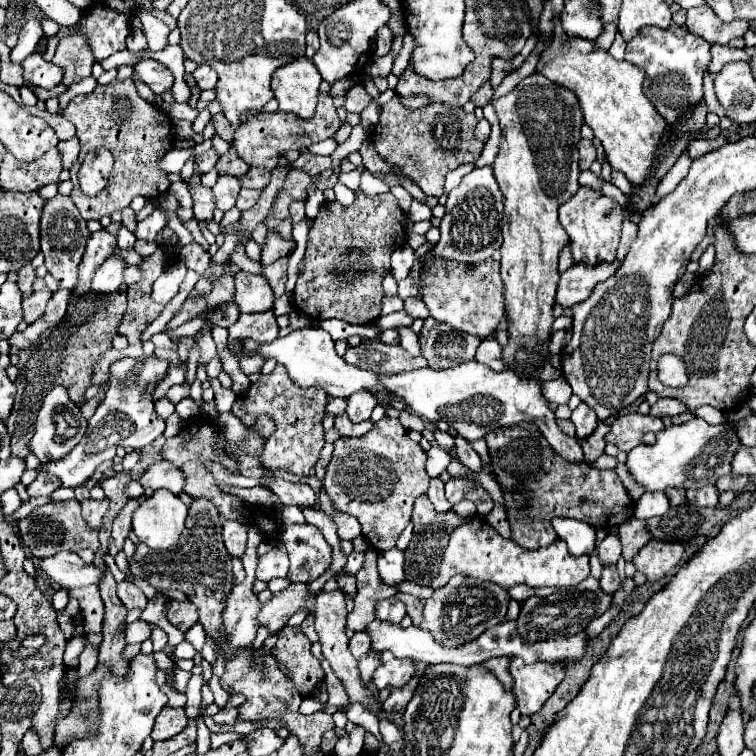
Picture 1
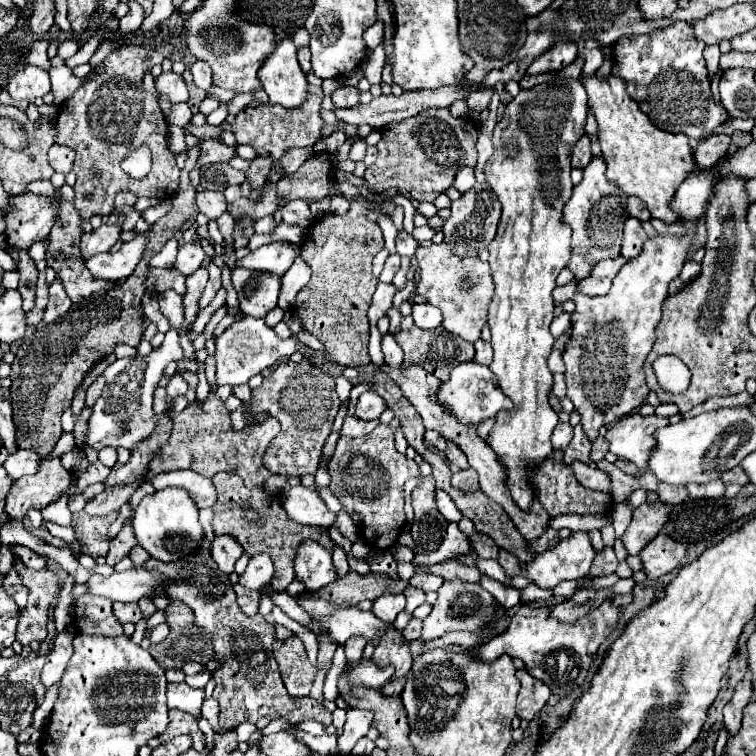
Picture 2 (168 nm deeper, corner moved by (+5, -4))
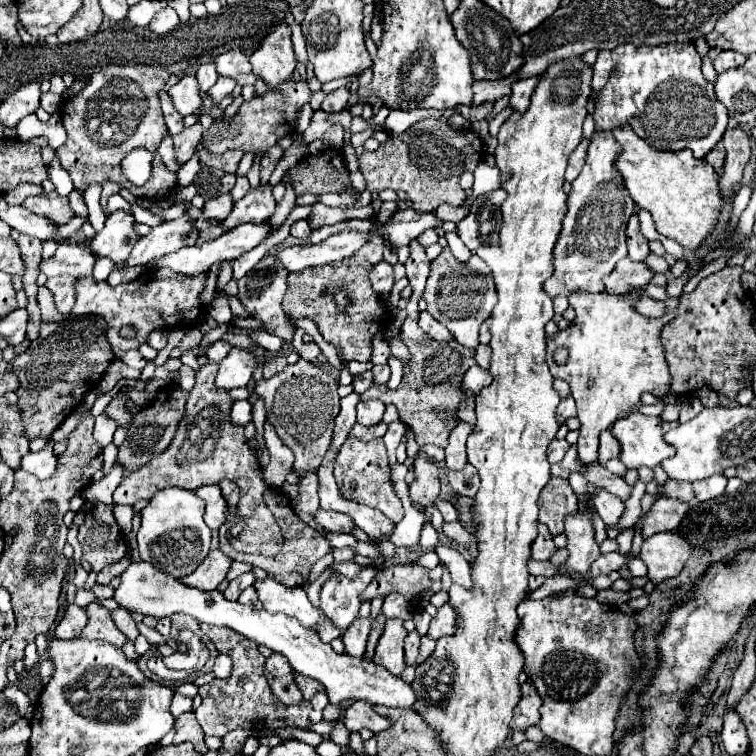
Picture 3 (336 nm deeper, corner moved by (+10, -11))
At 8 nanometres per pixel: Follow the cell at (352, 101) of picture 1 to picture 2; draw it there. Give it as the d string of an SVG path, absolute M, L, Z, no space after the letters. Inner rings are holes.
M339 86L331 94L331 100L337 108L353 108L359 104L359 90L355 86Z

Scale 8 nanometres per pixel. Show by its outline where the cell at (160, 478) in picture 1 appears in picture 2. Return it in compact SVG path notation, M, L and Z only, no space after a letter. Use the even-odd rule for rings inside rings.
M177 470L177 472L159 474L151 480L151 484L155 486L155 490L163 490L167 486L181 486L191 492L191 496L199 508L211 508L217 500L217 492L215 492L213 482L205 476L199 476L197 472L191 472L191 470Z

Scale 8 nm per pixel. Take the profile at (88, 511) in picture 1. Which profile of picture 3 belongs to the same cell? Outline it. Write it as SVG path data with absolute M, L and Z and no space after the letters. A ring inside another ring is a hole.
M208 363L196 373L196 385L186 401L184 417L178 423L176 435L170 447L146 463L142 469L132 471L114 491L116 505L134 505L140 499L152 499L164 487L196 489L202 485L216 485L220 479L232 479L240 487L240 501L237 509L244 523L244 531L232 539L232 547L242 553L262 553L266 557L276 555L284 543L278 523L274 521L270 509L266 507L262 495L268 489L262 469L254 453L246 445L244 429L230 423L232 399L228 391L218 391L214 387L214 375L218 363Z

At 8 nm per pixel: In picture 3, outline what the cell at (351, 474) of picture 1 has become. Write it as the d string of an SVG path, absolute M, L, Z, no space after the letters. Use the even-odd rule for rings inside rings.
M382 437L372 439L368 443L358 441L358 439L346 439L336 463L334 463L334 479L338 483L340 493L350 499L356 501L360 505L368 505L372 509L380 509L390 521L398 523L404 517L404 509L402 503L394 491L392 479L390 479L390 467L388 467L388 453L386 453L386 445L382 441Z

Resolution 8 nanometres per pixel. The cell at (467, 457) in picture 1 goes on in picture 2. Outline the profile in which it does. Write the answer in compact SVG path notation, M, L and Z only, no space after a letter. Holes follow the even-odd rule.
M447 442L445 456L447 456L447 462L449 462L449 464L453 464L453 466L457 466L457 468L461 468L461 470L465 470L465 468L469 466L465 454L463 454L463 452L453 444L453 442Z

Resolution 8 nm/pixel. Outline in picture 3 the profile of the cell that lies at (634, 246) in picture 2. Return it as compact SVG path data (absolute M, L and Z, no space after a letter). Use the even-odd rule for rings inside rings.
M638 215L630 217L626 227L626 237L628 237L628 257L632 261L642 261L648 255L648 239L640 233Z

